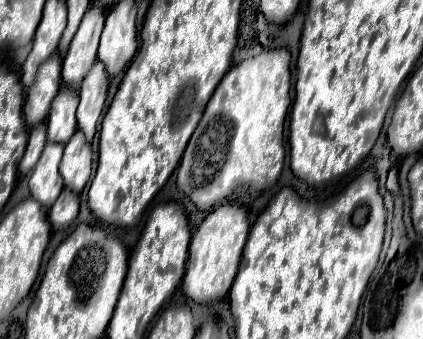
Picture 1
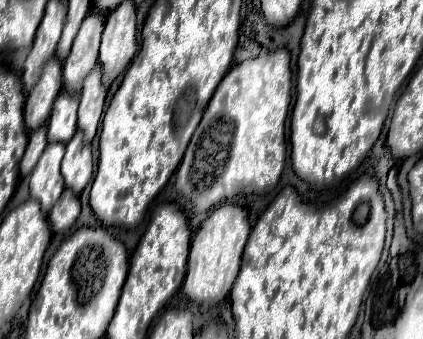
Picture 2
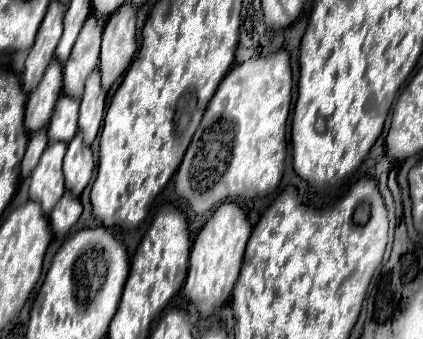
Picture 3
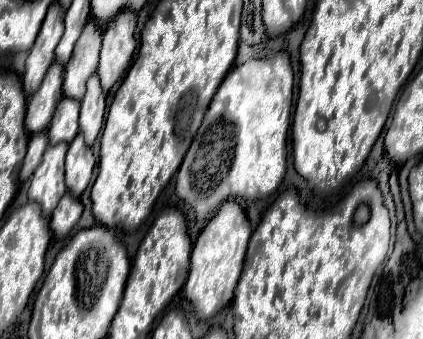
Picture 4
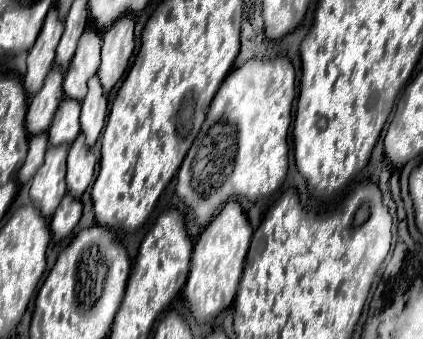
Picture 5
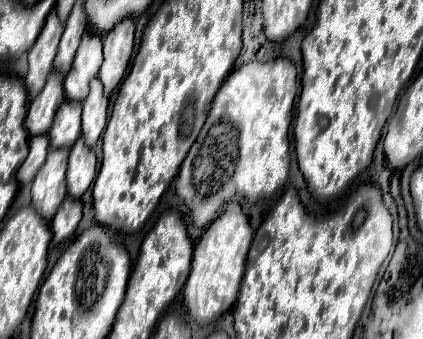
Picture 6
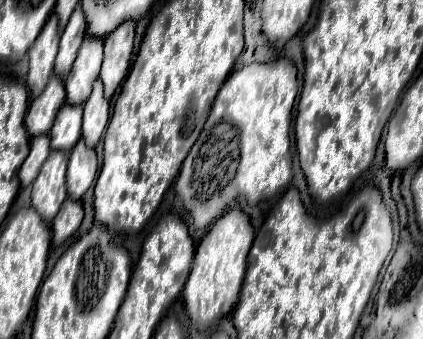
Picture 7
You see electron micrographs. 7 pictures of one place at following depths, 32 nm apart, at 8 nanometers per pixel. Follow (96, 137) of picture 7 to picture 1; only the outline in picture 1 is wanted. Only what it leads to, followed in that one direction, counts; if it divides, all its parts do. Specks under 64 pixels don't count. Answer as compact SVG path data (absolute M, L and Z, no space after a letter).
M98 60L82 82L80 106L76 114L78 128L84 132L88 142L92 142L96 134L96 126L106 104L106 92L108 92L108 78L106 78L104 64Z

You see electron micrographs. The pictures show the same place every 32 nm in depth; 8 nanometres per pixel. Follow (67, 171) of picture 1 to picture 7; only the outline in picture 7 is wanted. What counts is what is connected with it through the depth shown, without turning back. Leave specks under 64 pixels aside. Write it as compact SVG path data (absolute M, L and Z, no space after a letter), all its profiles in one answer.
M80 142L72 148L70 152L70 162L68 162L68 176L66 176L66 186L68 186L68 198L80 200L84 192L94 184L98 172L98 158L92 148Z

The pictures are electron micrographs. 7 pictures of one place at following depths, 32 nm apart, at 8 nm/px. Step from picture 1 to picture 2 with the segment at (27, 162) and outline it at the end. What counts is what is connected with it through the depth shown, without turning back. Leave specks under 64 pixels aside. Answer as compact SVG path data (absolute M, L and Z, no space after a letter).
M38 128L36 132L30 132L30 142L28 142L28 148L26 148L26 154L20 162L20 174L22 176L28 176L32 172L32 168L36 166L40 154L44 152L48 140L46 140L46 128Z

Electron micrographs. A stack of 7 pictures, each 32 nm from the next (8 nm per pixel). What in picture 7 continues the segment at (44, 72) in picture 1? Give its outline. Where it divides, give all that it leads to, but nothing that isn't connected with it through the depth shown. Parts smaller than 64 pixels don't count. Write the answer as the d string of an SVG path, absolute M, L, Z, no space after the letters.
M52 76L52 80L48 82L44 94L40 94L32 104L30 110L24 118L24 124L28 128L30 136L42 136L48 134L54 118L58 114L58 110L62 108L66 100L66 88L64 88L64 80L60 76Z

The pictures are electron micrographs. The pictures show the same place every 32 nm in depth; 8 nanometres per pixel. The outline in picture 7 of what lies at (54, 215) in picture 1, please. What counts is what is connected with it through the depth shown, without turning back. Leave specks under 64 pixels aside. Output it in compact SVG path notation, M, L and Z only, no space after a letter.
M70 198L64 200L64 208L60 208L56 220L52 222L52 244L60 246L62 242L66 242L80 228L82 218L84 218L82 204Z

